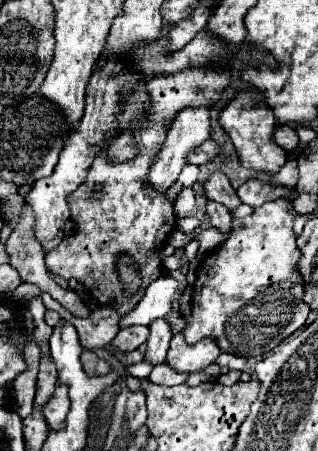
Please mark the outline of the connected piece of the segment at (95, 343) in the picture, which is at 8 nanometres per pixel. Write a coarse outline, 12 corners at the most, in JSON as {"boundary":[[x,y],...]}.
{"boundary":[[97,308],[87,318],[69,312],[83,350],[105,348],[119,332],[121,316]]}

